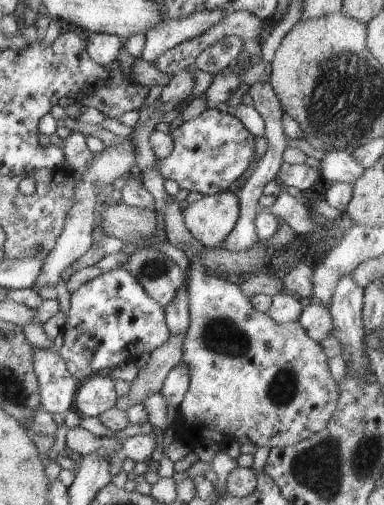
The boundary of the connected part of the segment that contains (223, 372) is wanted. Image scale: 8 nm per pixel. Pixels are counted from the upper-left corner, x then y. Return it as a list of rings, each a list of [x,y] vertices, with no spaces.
[[[154,101],[150,106],[139,110],[139,119],[130,129],[130,134],[135,144],[135,164],[140,168],[141,183],[154,197],[154,210],[160,212],[164,218],[167,240],[182,249],[189,260],[185,286],[189,294],[190,324],[184,332],[182,364],[189,368],[191,381],[188,392],[176,408],[176,423],[172,425],[175,439],[184,441],[191,448],[204,446],[209,440],[214,440],[222,450],[240,436],[248,436],[249,441],[257,447],[268,446],[271,449],[298,444],[322,430],[336,410],[339,386],[331,375],[329,358],[320,343],[312,340],[298,321],[278,324],[267,314],[258,312],[239,285],[208,275],[201,261],[205,246],[186,228],[183,210],[179,202],[164,190],[165,178],[156,166],[159,158],[151,147],[150,137],[159,122],[161,112],[159,104]]]

